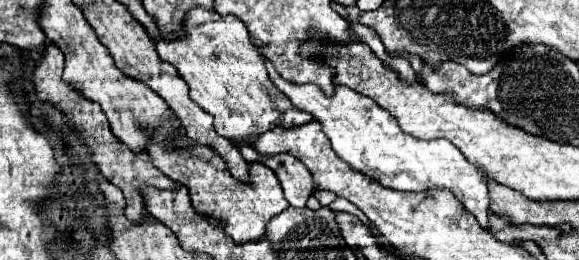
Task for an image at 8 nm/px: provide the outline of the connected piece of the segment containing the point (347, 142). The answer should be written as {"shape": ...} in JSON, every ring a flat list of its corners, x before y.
{"shape":[[266,62,266,68,278,90,284,92,296,108,310,112,322,124,322,130,330,138,334,152,354,170,386,188,400,192,428,192,434,188,450,190,466,206,466,210,476,216,482,228,490,228,490,176,480,166,470,164,452,142,444,138,420,140,402,132,398,122,372,98,366,98,364,94,358,94,346,86,336,86,334,96,324,96,314,84,298,86,286,82,282,76,278,76,270,62]]}

